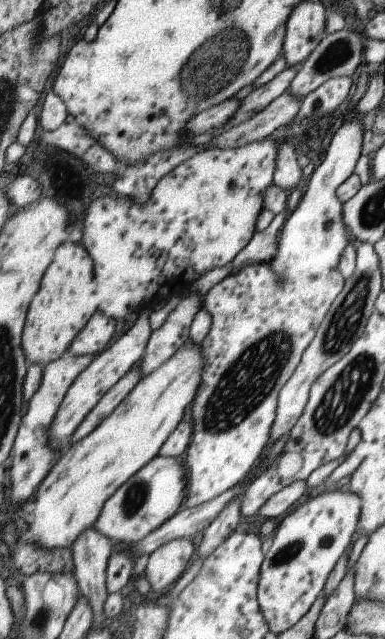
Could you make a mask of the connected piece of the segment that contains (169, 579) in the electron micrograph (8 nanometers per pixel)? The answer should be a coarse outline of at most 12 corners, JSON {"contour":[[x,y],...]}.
{"contour":[[184,537],[161,544],[148,557],[151,589],[165,593],[192,556]]}

